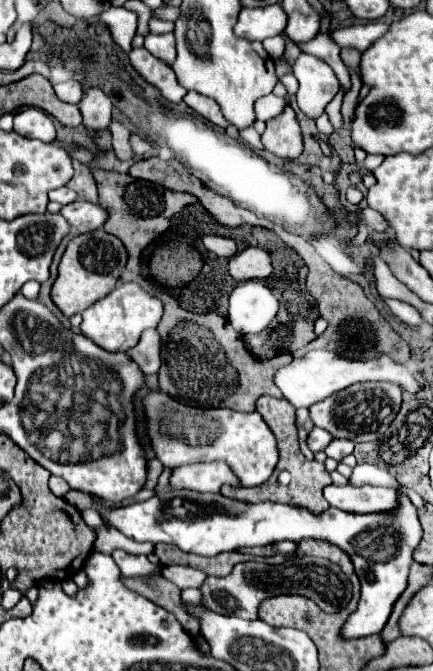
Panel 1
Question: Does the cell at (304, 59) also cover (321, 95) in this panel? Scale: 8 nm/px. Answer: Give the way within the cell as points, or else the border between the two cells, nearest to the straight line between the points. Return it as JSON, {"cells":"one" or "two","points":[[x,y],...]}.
{"cells":"one","points":[[310,78]]}

